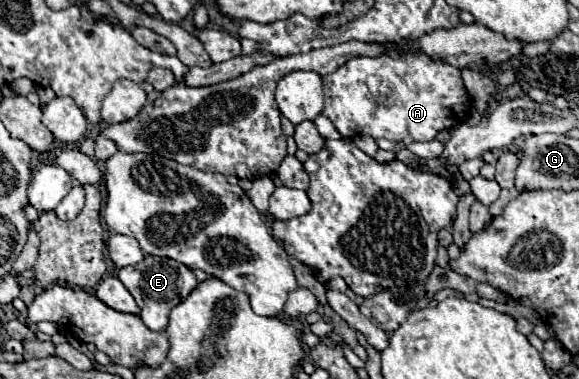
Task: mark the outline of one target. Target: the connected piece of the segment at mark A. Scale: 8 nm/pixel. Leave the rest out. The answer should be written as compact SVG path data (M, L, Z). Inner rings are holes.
M423 51L401 53L395 59L389 55L349 59L337 71L323 77L323 93L323 115L333 121L341 135L369 135L373 139L385 137L405 145L413 141L433 141L439 131L465 123L471 111L461 71L425 55ZM371 75L381 77L379 97L371 95L367 87L367 77Z

